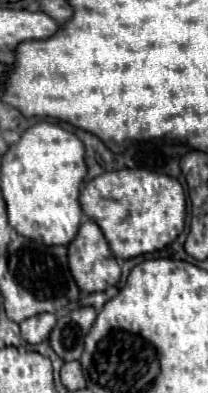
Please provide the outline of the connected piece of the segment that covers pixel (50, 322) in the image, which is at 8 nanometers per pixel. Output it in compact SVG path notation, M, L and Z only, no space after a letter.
M40 313L30 319L24 319L20 323L20 329L22 329L22 337L34 345L34 343L42 343L44 339L48 339L54 325L56 325L54 313Z

